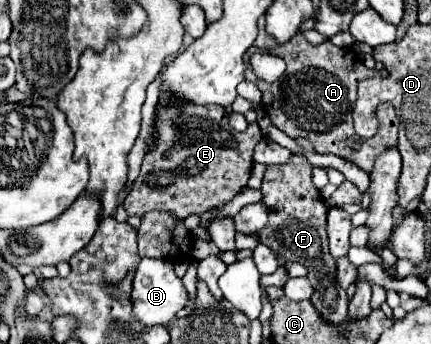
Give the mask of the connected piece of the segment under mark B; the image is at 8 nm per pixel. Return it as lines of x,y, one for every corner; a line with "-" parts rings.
141,259
139,261
139,267
137,267
135,279
133,279
131,297
133,297
133,313
135,313
135,317
141,323
145,323
147,327
167,325
189,303
187,289
183,287
181,279
175,275
173,263
163,261
163,259

